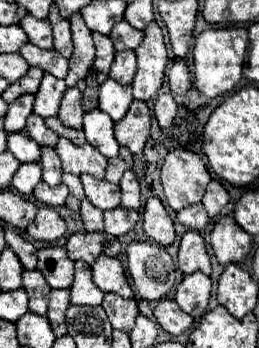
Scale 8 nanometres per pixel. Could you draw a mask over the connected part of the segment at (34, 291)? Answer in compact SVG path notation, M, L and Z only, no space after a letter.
M24 271L22 275L22 287L28 291L28 307L30 311L38 315L46 315L48 311L48 295L50 295L50 285L46 283L44 275L40 271Z

